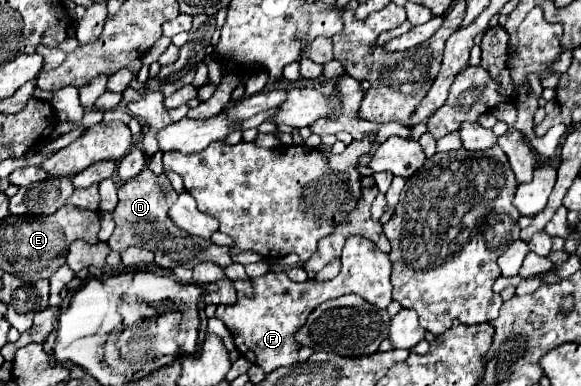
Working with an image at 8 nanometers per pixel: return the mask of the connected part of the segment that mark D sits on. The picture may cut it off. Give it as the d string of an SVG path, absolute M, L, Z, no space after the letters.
M145 168L139 176L135 176L135 180L127 180L125 184L121 184L119 204L113 212L113 220L117 226L115 226L113 236L109 238L111 250L121 254L131 244L145 246L155 254L155 264L161 268L169 268L169 270L175 270L177 266L193 268L203 262L215 262L221 268L227 268L229 264L233 264L233 258L229 256L227 246L217 246L211 240L205 240L201 236L193 236L185 230L179 230L167 218L167 210L171 208L171 204L175 200L177 200L177 192L165 178L165 174L155 176L149 168Z

